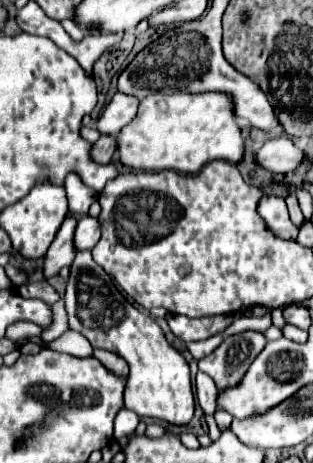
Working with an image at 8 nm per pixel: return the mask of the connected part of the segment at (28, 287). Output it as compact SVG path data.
M34 282L34 284L22 284L16 288L16 292L24 298L36 298L36 300L42 300L46 304L54 304L60 296L56 294L56 290L46 282Z

